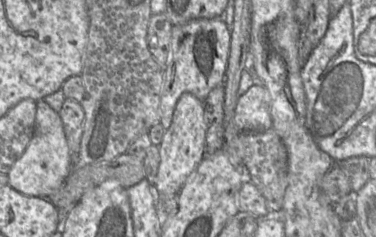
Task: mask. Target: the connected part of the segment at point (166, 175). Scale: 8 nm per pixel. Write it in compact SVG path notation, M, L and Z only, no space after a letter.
M183 93L177 101L171 125L165 130L159 144L160 164L156 175L155 188L159 194L176 194L188 177L206 155L207 122L204 102L191 93Z

